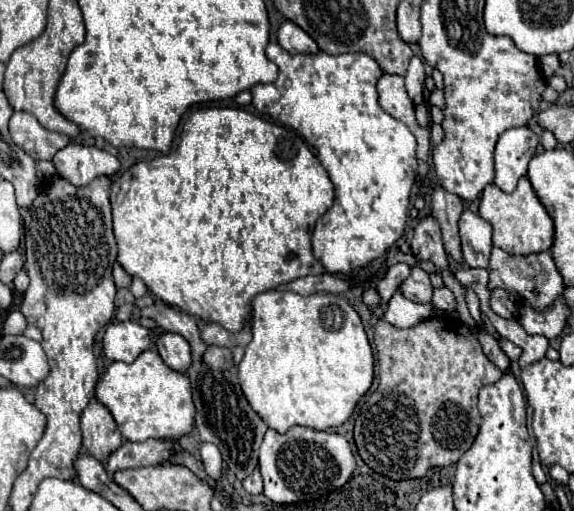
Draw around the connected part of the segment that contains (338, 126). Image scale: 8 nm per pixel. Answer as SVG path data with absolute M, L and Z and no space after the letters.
M268 45L266 55L278 65L278 79L268 85L254 85L250 89L252 105L260 113L270 115L274 121L296 129L314 147L322 167L330 173L336 191L334 205L318 219L314 227L314 257L318 257L328 273L350 273L354 269L364 269L386 253L404 233L410 189L418 167L416 139L402 121L386 115L386 111L378 105L376 83L384 71L368 53L328 55L318 51L290 55L280 45Z

